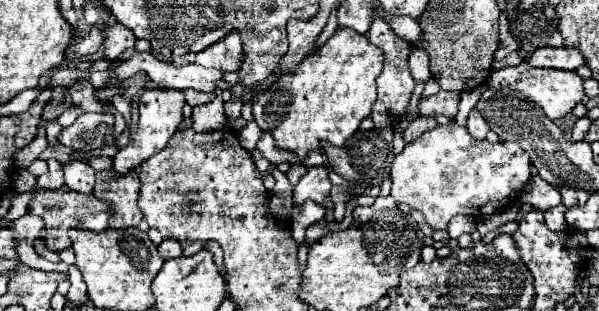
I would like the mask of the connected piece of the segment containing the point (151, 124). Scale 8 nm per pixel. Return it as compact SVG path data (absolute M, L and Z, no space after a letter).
M158 88L144 90L144 94L138 100L138 108L140 108L140 118L138 118L136 134L132 136L132 142L126 148L118 150L118 154L114 156L114 170L120 174L126 174L132 168L140 166L144 160L148 160L150 156L154 156L156 152L160 152L168 144L172 134L182 124L184 92L180 92L180 90L158 90Z

